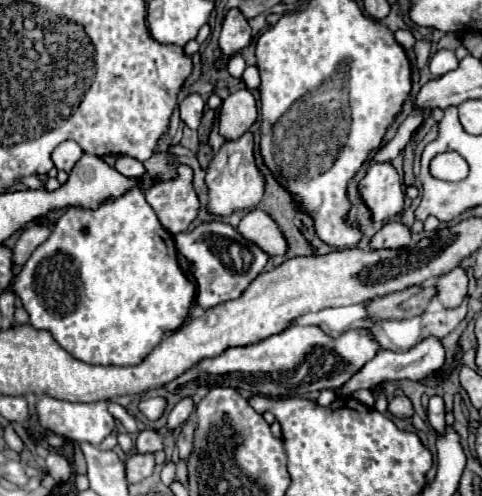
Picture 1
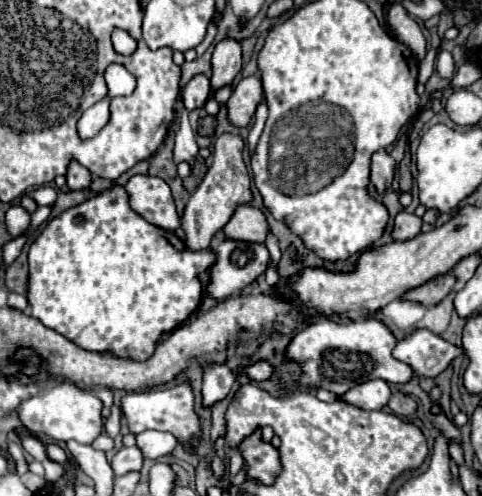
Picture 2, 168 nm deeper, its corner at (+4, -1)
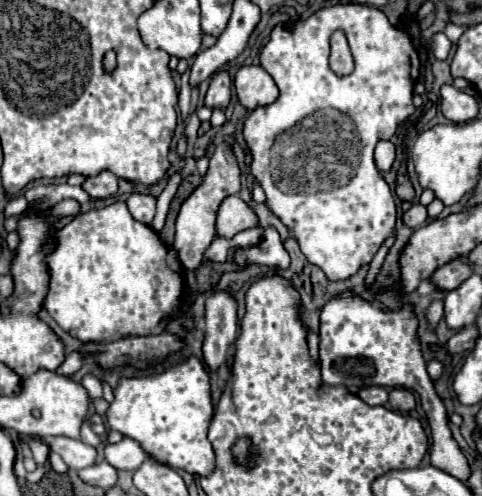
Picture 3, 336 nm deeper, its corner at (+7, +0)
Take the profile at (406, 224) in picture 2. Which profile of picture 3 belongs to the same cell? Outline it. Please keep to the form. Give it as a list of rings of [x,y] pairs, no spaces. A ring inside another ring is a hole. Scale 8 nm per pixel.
[[[414,204],[408,212],[404,212],[404,224],[410,226],[410,228],[424,226],[426,224],[426,218],[428,218],[426,206],[422,206],[422,204]]]

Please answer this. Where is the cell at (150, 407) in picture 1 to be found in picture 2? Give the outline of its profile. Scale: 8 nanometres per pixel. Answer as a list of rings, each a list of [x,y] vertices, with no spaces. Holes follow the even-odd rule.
[[[187,383],[161,389],[161,391],[143,391],[143,393],[129,393],[121,401],[123,415],[129,421],[131,433],[141,433],[147,429],[157,429],[157,431],[171,431],[179,441],[185,445],[199,437],[199,417],[193,411],[193,391]]]

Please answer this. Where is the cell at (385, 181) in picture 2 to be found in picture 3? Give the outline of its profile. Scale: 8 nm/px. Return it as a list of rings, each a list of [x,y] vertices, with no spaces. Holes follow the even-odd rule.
[[[380,140],[378,146],[376,146],[376,166],[380,168],[380,172],[388,172],[392,162],[394,162],[394,144],[390,140]]]

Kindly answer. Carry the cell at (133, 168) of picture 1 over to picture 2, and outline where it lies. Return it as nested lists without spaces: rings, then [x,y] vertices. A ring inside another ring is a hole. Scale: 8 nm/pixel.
[[[133,175],[125,185],[131,209],[145,217],[149,223],[173,231],[179,227],[179,217],[173,205],[169,185],[151,175]]]

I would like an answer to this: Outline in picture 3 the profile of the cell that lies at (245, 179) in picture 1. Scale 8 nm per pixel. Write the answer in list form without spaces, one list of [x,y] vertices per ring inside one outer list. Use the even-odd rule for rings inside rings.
[[[218,144],[210,158],[208,174],[204,176],[202,184],[184,200],[180,214],[176,218],[176,238],[172,246],[178,252],[178,260],[184,270],[196,270],[202,264],[204,252],[216,236],[216,230],[214,230],[216,210],[228,194],[236,194],[238,190],[240,190],[240,168],[234,158],[234,152],[228,144]]]

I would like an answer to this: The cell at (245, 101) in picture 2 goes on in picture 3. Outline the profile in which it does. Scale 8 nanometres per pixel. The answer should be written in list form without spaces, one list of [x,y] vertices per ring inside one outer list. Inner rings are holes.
[[[242,66],[234,78],[238,100],[244,108],[254,110],[258,106],[268,106],[276,102],[280,90],[272,76],[262,66]]]

